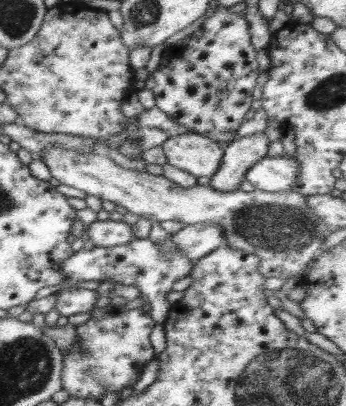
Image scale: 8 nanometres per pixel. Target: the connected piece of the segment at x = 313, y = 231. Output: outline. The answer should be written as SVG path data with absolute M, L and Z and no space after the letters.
M49 146L47 150L36 156L47 165L49 171L60 183L85 191L87 195L95 195L99 199L111 201L116 205L127 209L129 213L138 215L140 218L154 221L180 221L184 225L213 224L221 225L225 230L225 240L231 249L257 255L261 259L260 273L265 278L280 278L283 280L293 279L307 266L311 260L317 257L317 252L325 245L325 237L329 235L329 229L320 217L317 217L304 203L304 196L292 189L288 192L267 192L255 188L251 192L241 189L225 191L213 189L209 185L195 184L193 187L183 187L173 183L168 177L152 175L133 169L119 166L105 152L77 152L63 146Z

